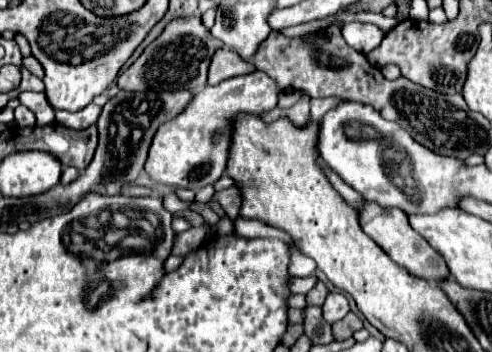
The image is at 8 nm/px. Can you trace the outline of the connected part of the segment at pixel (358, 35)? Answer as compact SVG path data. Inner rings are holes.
M353 21L353 23L347 23L343 29L343 39L353 47L357 49L359 53L369 53L373 51L381 39L385 37L385 33L377 27L377 25L371 25L371 23L359 23L359 21Z

